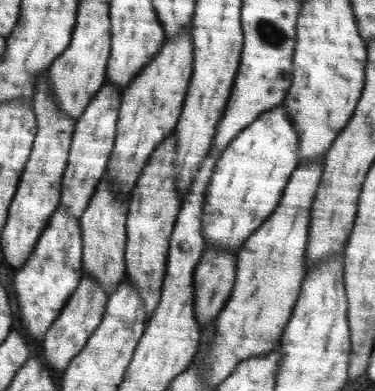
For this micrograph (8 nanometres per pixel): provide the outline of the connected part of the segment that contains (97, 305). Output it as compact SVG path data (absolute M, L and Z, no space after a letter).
M83 275L83 279L79 280L79 285L69 296L65 306L61 308L59 316L55 318L53 324L49 327L47 335L41 341L41 347L45 347L43 349L45 364L49 365L53 372L57 372L57 375L63 375L72 360L83 351L93 332L103 323L107 305L108 293L101 288L100 282L89 275Z

